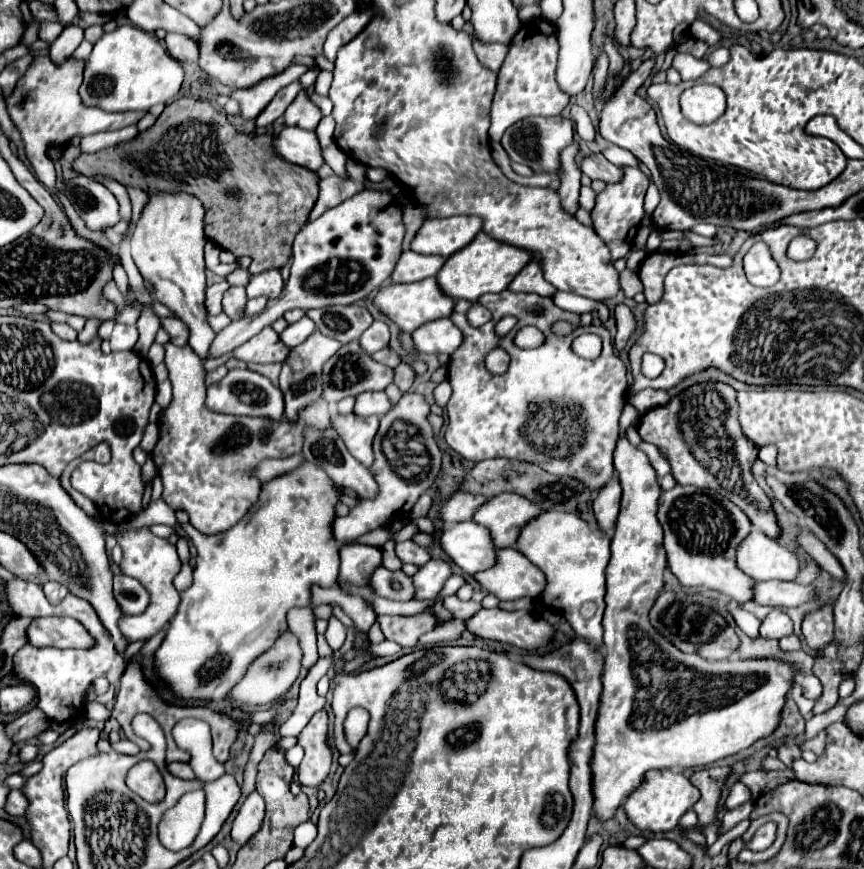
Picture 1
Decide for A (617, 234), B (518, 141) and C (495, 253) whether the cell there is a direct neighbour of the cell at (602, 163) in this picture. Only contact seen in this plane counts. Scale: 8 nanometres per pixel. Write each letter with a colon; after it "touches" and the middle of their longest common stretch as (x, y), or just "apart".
A: touches (620, 180)
B: apart
C: apart

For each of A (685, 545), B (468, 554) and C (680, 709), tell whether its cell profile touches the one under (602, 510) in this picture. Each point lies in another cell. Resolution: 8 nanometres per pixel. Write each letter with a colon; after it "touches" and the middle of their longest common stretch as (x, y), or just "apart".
A: apart
B: apart
C: touches (621, 497)

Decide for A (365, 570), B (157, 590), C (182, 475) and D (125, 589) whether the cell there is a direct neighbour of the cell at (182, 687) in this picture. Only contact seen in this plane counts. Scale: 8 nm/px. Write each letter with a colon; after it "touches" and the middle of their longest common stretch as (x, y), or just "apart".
A: touches (340, 563)
B: touches (176, 610)
C: touches (233, 525)
D: apart

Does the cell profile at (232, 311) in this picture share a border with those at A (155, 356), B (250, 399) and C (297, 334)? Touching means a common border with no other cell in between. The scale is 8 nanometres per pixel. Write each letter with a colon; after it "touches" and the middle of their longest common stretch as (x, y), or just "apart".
A: apart
B: apart
C: apart

